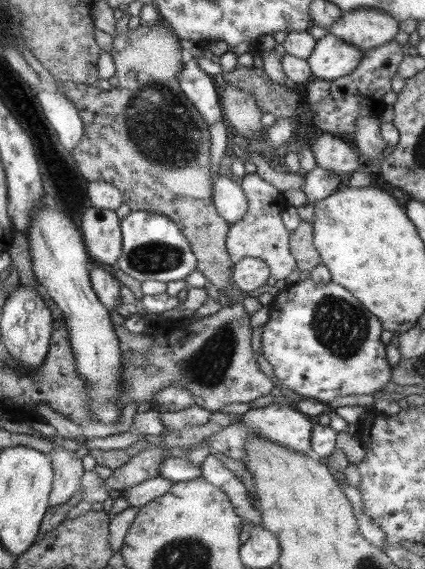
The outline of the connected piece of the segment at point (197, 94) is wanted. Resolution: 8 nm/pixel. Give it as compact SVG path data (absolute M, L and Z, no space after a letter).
M193 58L183 63L181 71L177 73L177 82L207 127L221 121L222 110L215 83L211 76L199 69Z

